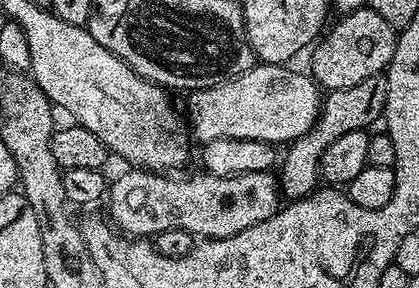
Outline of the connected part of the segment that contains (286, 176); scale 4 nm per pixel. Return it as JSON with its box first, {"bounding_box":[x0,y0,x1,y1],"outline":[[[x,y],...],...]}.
{"bounding_box":[280,76,388,199],"outline":[[[385,76],[369,77],[364,79],[364,83],[356,83],[356,87],[347,89],[332,89],[325,94],[322,103],[322,112],[318,114],[318,123],[304,135],[300,135],[296,140],[289,142],[286,158],[281,158],[280,169],[280,189],[283,194],[287,193],[287,198],[299,199],[309,197],[320,185],[320,174],[322,171],[322,156],[324,151],[340,135],[348,135],[348,131],[357,129],[369,130],[370,125],[374,125],[383,120],[384,103],[388,99],[388,83]]]}

